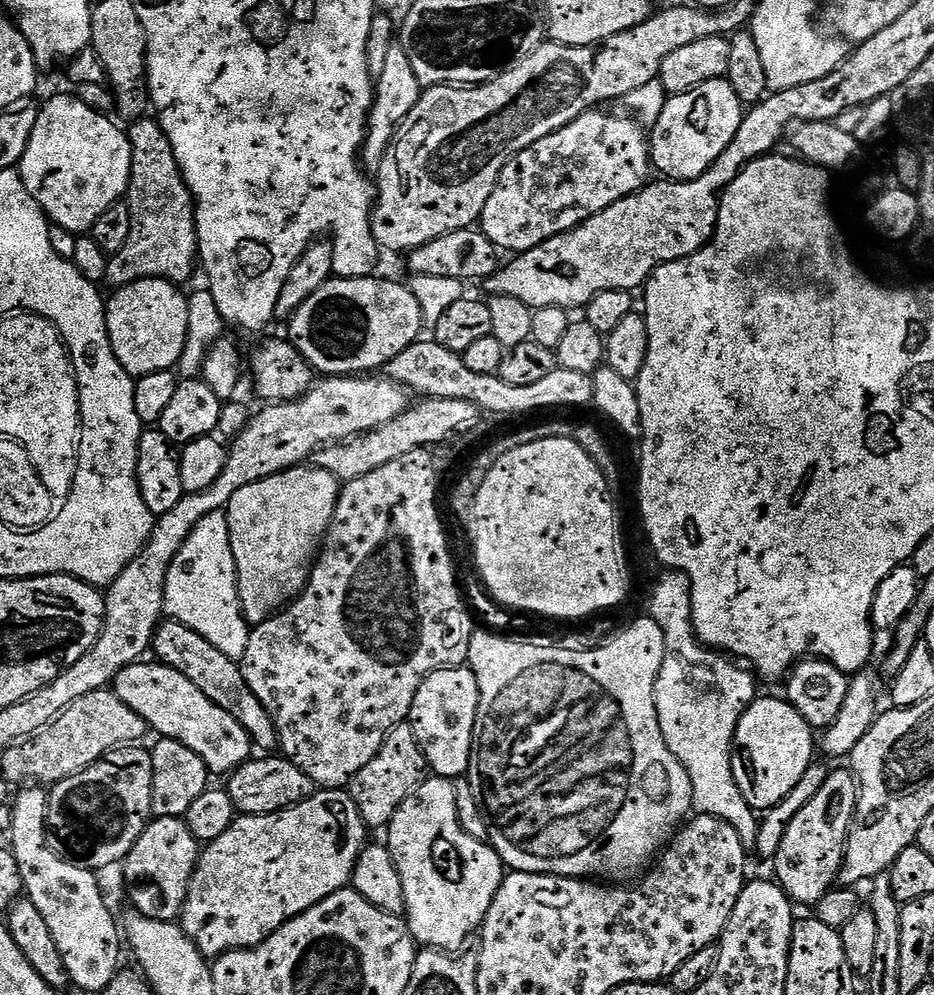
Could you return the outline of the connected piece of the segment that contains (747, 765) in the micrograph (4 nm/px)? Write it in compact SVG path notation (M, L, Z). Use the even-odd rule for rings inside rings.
M768 696L765 700L757 698L752 701L742 714L736 727L736 736L732 739L732 769L734 782L738 782L738 790L742 790L742 798L746 798L753 810L760 814L770 811L774 806L778 806L778 802L782 802L782 798L786 798L786 794L790 794L790 790L794 790L794 786L798 786L798 778L802 778L802 774L806 774L808 767L814 763L812 736L814 729L787 699L775 700L774 697Z

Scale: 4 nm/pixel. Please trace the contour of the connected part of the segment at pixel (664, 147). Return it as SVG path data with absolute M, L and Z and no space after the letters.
M727 78L694 86L688 92L669 95L662 114L650 128L650 159L653 169L669 180L693 180L716 161L718 154L730 146L742 122L745 105L740 103L734 86Z

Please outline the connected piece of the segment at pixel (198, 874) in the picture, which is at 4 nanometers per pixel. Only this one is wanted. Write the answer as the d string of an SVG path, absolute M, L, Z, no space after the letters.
M344 790L317 791L309 800L301 800L293 808L287 808L266 817L237 815L230 830L226 830L226 834L222 834L222 838L218 838L201 851L200 860L196 864L192 881L188 887L188 897L178 917L178 923L185 935L196 944L196 948L205 958L223 956L225 952L239 952L242 948L256 948L262 937L273 936L276 929L281 928L287 920L293 920L295 916L302 915L318 902L325 900L327 896L332 896L336 892L341 892L343 888L349 887L358 858L369 843L370 837L368 836L370 836L370 830L365 826L364 819L358 814L358 806L354 806L351 796Z

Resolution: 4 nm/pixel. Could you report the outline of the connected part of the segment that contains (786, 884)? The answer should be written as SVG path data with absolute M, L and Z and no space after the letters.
M847 767L840 768L837 772L829 771L826 782L822 782L822 790L818 790L818 794L814 794L812 801L794 818L794 822L790 822L786 838L782 838L782 847L774 861L774 880L784 889L789 900L797 905L815 906L837 887L840 868L844 865L848 835L852 822L856 819L859 793L856 777Z

